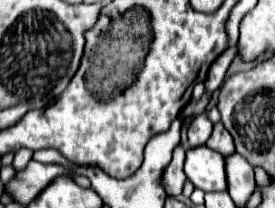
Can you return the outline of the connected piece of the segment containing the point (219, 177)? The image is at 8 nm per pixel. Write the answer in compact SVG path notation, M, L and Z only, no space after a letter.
M208 146L188 148L184 172L204 192L226 192L226 158Z

